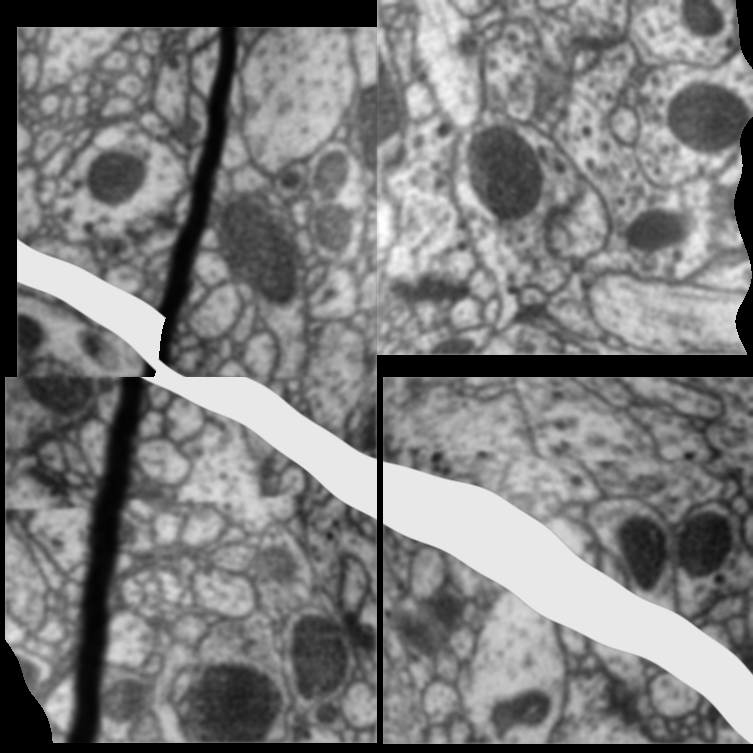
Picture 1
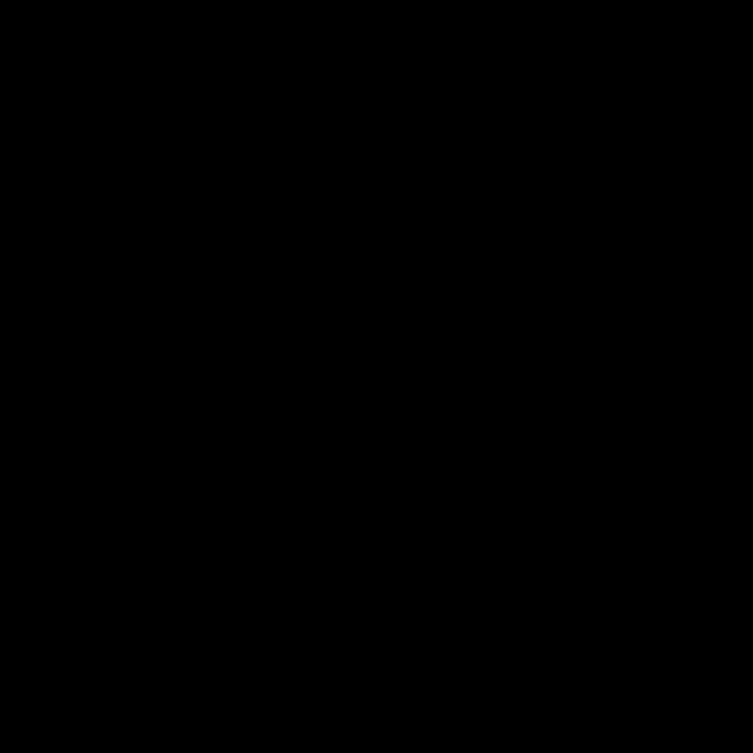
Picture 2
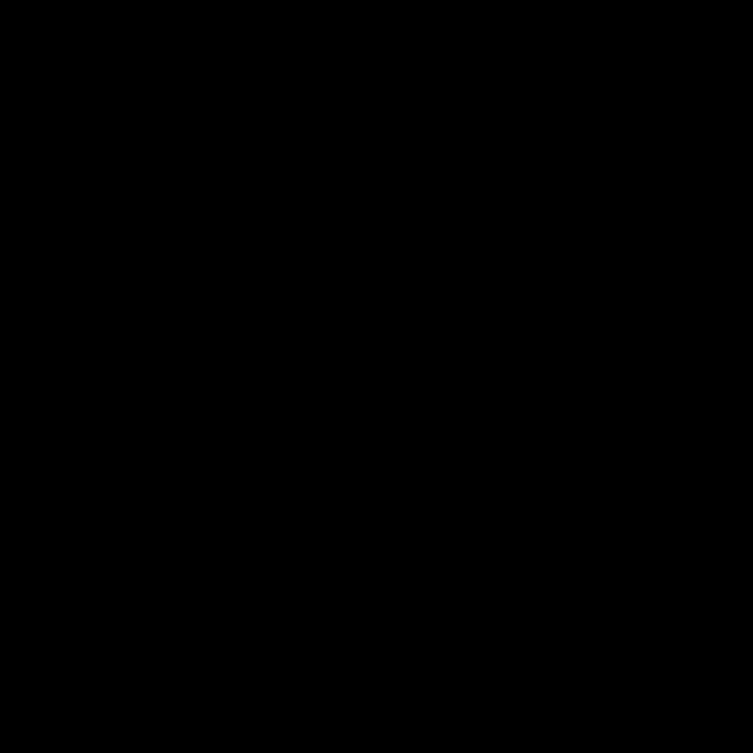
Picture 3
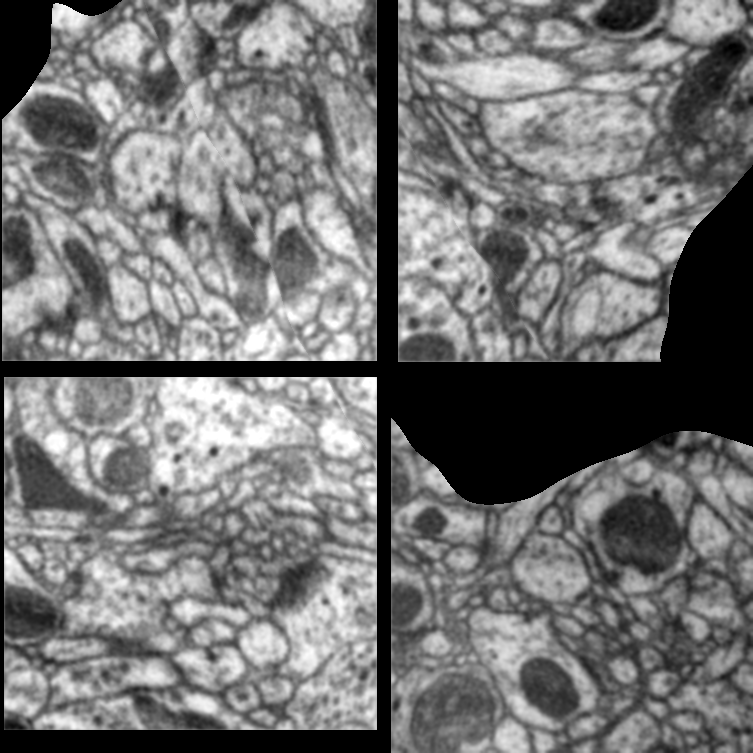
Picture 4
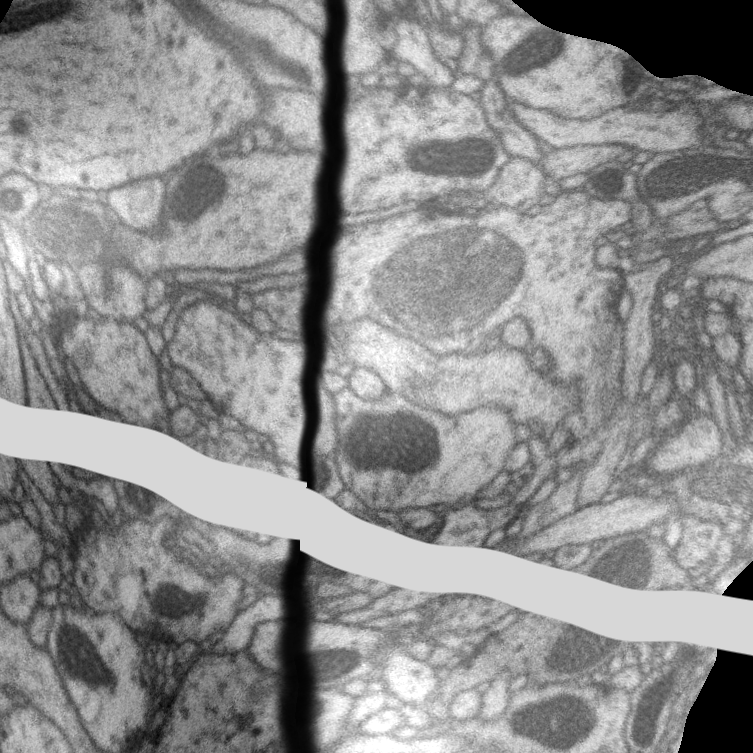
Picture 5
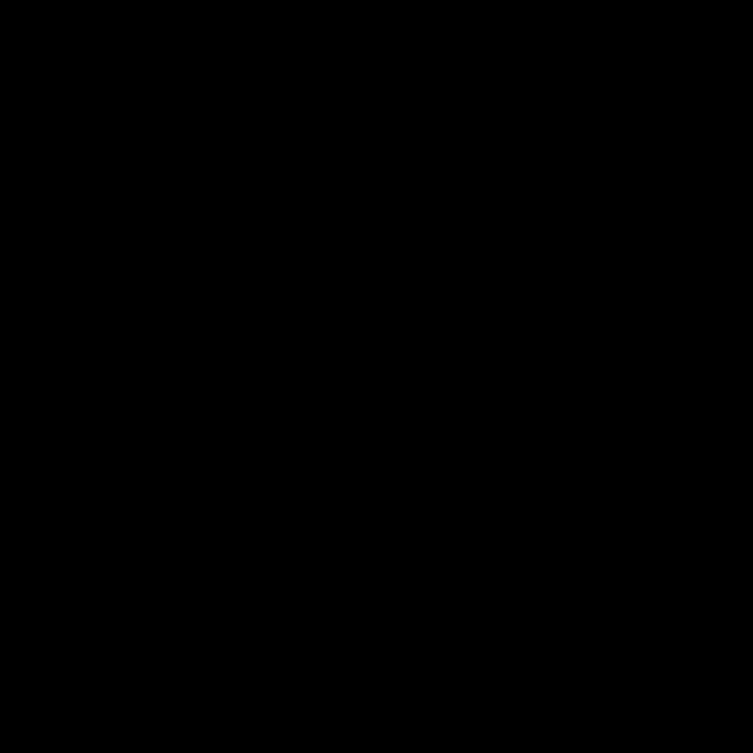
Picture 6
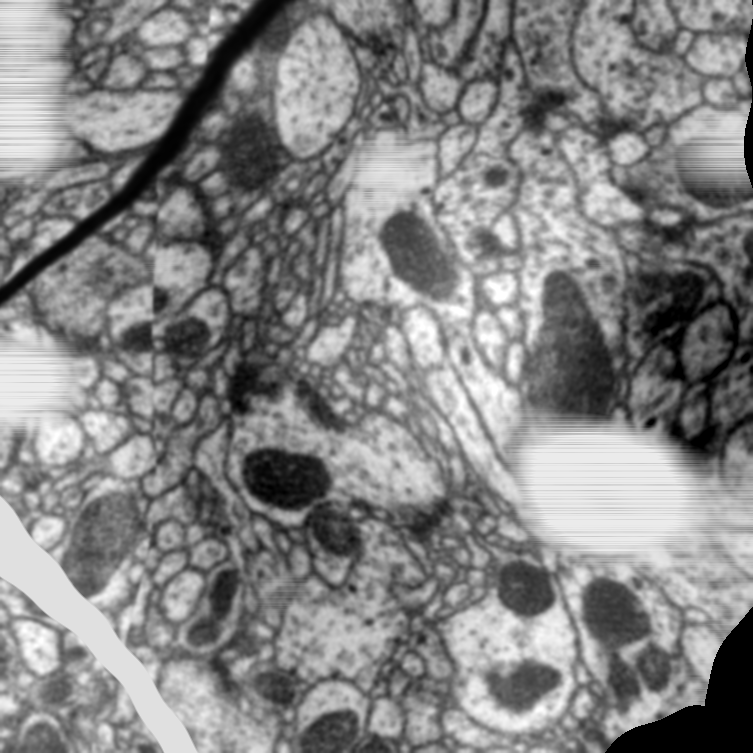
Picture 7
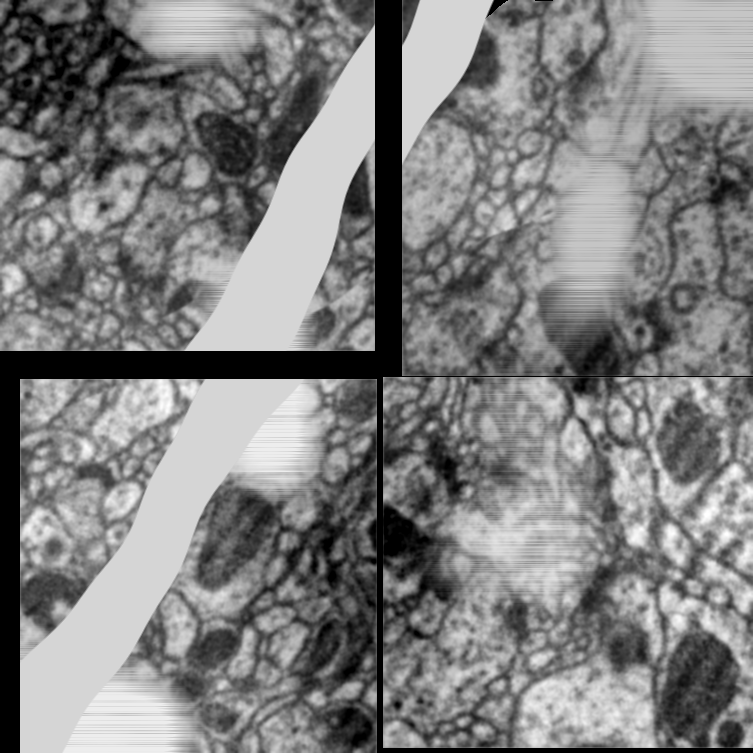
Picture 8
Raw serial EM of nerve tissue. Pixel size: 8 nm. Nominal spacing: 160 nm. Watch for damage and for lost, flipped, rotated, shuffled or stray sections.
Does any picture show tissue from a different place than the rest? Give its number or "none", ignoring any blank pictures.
5

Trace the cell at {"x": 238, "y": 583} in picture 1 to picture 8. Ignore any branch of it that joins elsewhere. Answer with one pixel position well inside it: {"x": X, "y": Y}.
{"x": 284, "y": 647}

